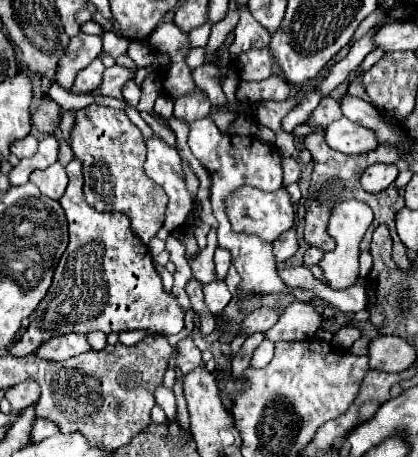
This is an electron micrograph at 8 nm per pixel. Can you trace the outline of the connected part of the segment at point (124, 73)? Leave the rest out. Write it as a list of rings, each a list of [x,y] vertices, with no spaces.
[[[114,65],[110,69],[106,69],[104,73],[104,83],[100,87],[100,91],[92,93],[92,95],[112,95],[112,97],[118,97],[118,99],[124,99],[120,89],[124,87],[124,83],[128,83],[130,79],[134,77],[134,71],[130,71],[128,67],[120,67],[120,65]]]

